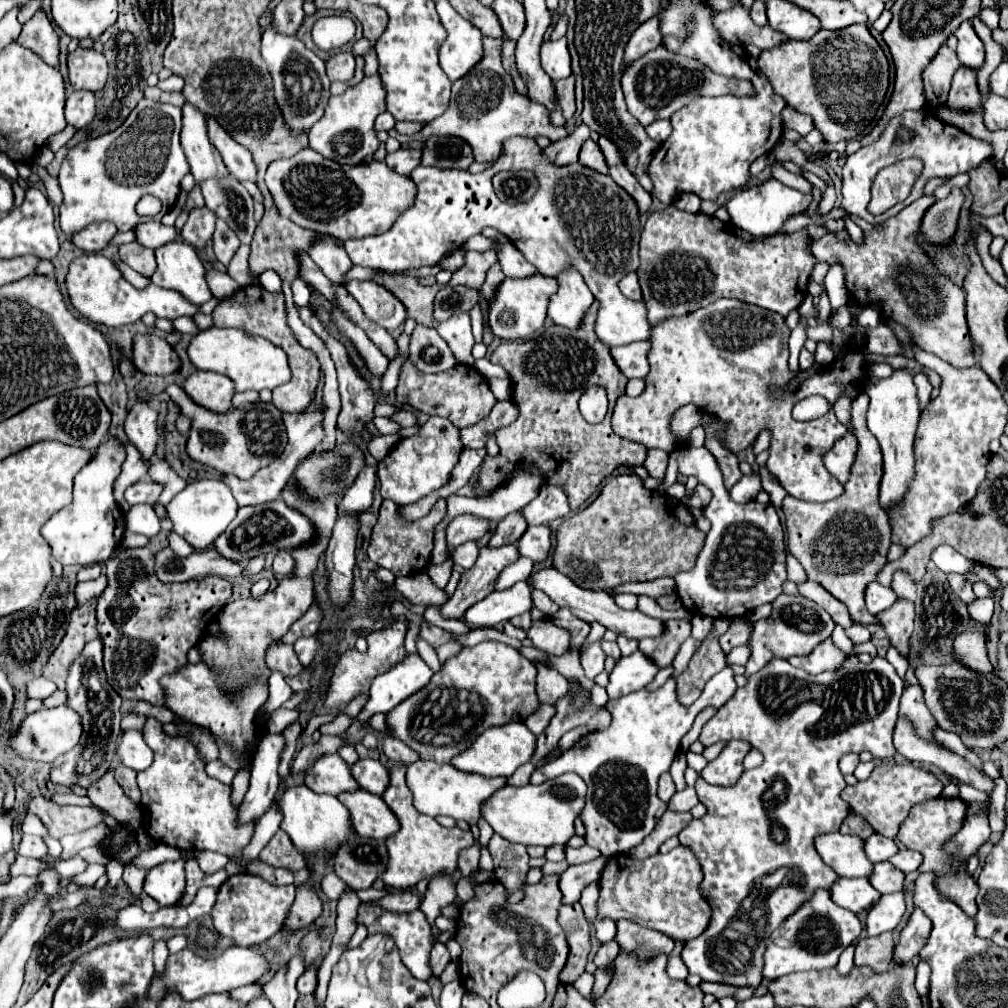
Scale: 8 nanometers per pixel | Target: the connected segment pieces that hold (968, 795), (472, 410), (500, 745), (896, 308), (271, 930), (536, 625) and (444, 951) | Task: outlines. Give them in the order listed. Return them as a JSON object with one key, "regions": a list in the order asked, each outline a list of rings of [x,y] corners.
{"regions":[[[[944,774],[944,776],[946,776],[950,782],[954,782],[954,784],[958,786],[958,790],[960,790],[960,798],[962,798],[964,802],[974,802],[974,800],[986,800],[986,798],[988,798],[988,794],[984,794],[984,792],[972,788],[972,786],[964,784],[964,782],[958,782],[958,780],[954,780],[954,778],[948,776],[948,774]]],[[[410,360],[404,364],[400,372],[400,382],[396,388],[396,400],[400,404],[408,404],[416,410],[422,410],[430,416],[444,416],[448,418],[456,428],[468,428],[486,418],[496,404],[496,398],[488,386],[488,380],[480,376],[480,372],[474,366],[454,366],[440,374],[426,374],[420,372]]],[[[512,722],[502,728],[490,728],[484,734],[480,734],[468,750],[452,758],[452,764],[464,772],[482,774],[488,778],[498,778],[498,776],[506,778],[506,776],[512,776],[518,766],[532,760],[534,750],[536,750],[536,736],[526,728],[526,724]]],[[[922,196],[904,210],[900,210],[896,216],[888,218],[884,224],[880,224],[874,232],[864,234],[864,244],[854,244],[848,236],[846,230],[836,232],[834,236],[822,236],[818,242],[814,242],[812,252],[818,260],[824,260],[828,264],[834,264],[838,260],[844,266],[846,274],[846,290],[848,290],[848,302],[854,306],[868,306],[872,302],[880,302],[882,312],[886,318],[900,322],[908,326],[916,338],[916,344],[942,358],[954,368],[972,368],[978,364],[974,352],[972,352],[972,338],[968,332],[966,324],[966,294],[960,286],[952,284],[946,276],[940,276],[936,266],[930,262],[930,258],[922,252],[918,246],[918,230],[920,230],[920,220],[924,216],[924,210],[934,202],[934,196]]],[[[236,874],[230,876],[220,888],[218,888],[218,900],[212,908],[212,920],[214,928],[222,934],[232,938],[238,946],[254,946],[266,942],[270,936],[280,932],[284,926],[284,920],[288,916],[288,910],[294,902],[296,888],[290,886],[272,886],[260,876],[252,874]]],[[[548,618],[534,620],[532,626],[526,630],[526,636],[536,650],[542,650],[552,656],[562,656],[570,646],[570,634],[552,624],[552,620]]],[[[440,942],[434,944],[432,952],[430,952],[430,964],[432,964],[432,976],[440,976],[442,970],[446,968],[446,964],[450,962],[450,954],[448,954],[448,948]]]]}

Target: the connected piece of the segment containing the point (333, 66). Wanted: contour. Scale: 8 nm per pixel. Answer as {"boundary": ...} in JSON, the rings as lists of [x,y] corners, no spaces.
{"boundary":[[[340,52],[326,62],[326,74],[330,80],[348,80],[354,76],[354,56],[350,52]]]}

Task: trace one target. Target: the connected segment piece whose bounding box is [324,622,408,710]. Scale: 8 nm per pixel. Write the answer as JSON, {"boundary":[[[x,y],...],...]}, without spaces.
{"boundary":[[[396,622],[390,628],[366,634],[366,640],[368,640],[368,650],[366,652],[358,652],[356,648],[352,648],[352,650],[346,650],[344,654],[340,654],[340,658],[334,666],[334,674],[330,678],[330,688],[328,688],[328,696],[324,700],[324,708],[326,710],[344,708],[354,696],[358,696],[362,692],[368,692],[370,682],[378,674],[384,674],[384,672],[388,672],[388,668],[402,662],[408,656],[406,648],[404,648],[406,632],[408,632],[408,624],[406,622]]]}

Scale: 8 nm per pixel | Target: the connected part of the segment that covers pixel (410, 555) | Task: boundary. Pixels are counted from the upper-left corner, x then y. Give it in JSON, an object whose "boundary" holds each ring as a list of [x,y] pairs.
{"boundary":[[[444,499],[438,500],[427,516],[414,522],[404,520],[400,516],[400,508],[393,501],[383,500],[374,532],[370,536],[370,560],[380,568],[390,570],[394,576],[408,576],[412,572],[420,572],[430,564],[434,526],[439,524],[445,515]]]}

